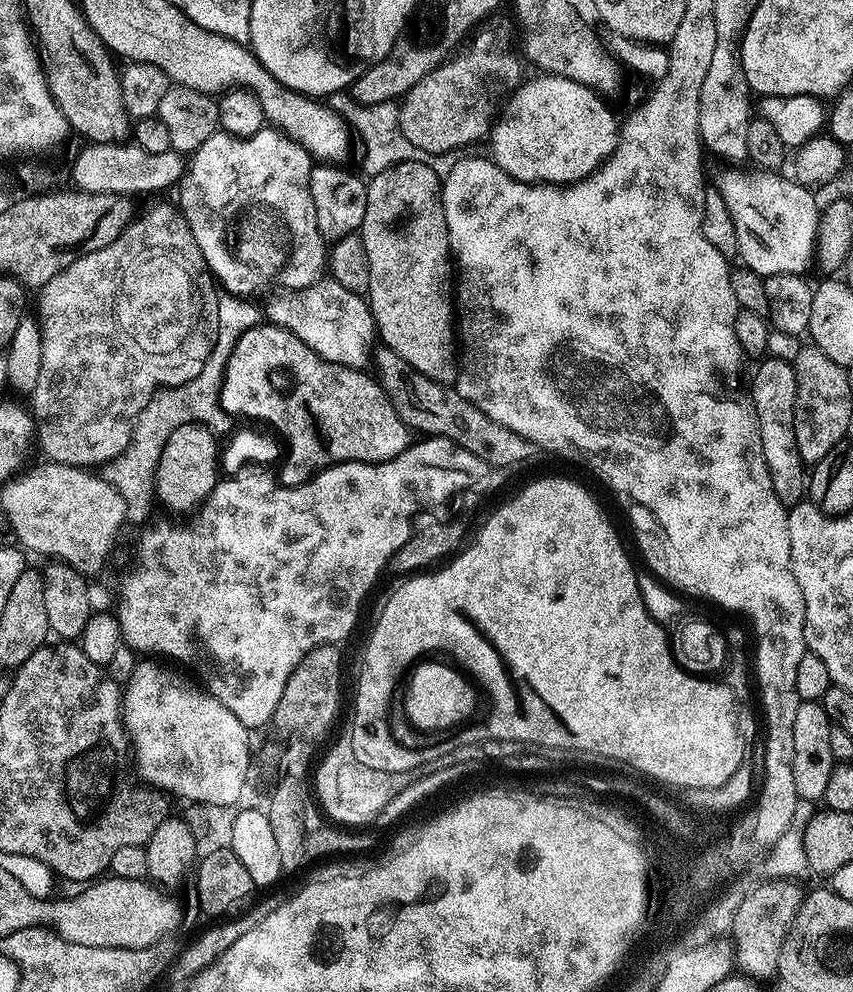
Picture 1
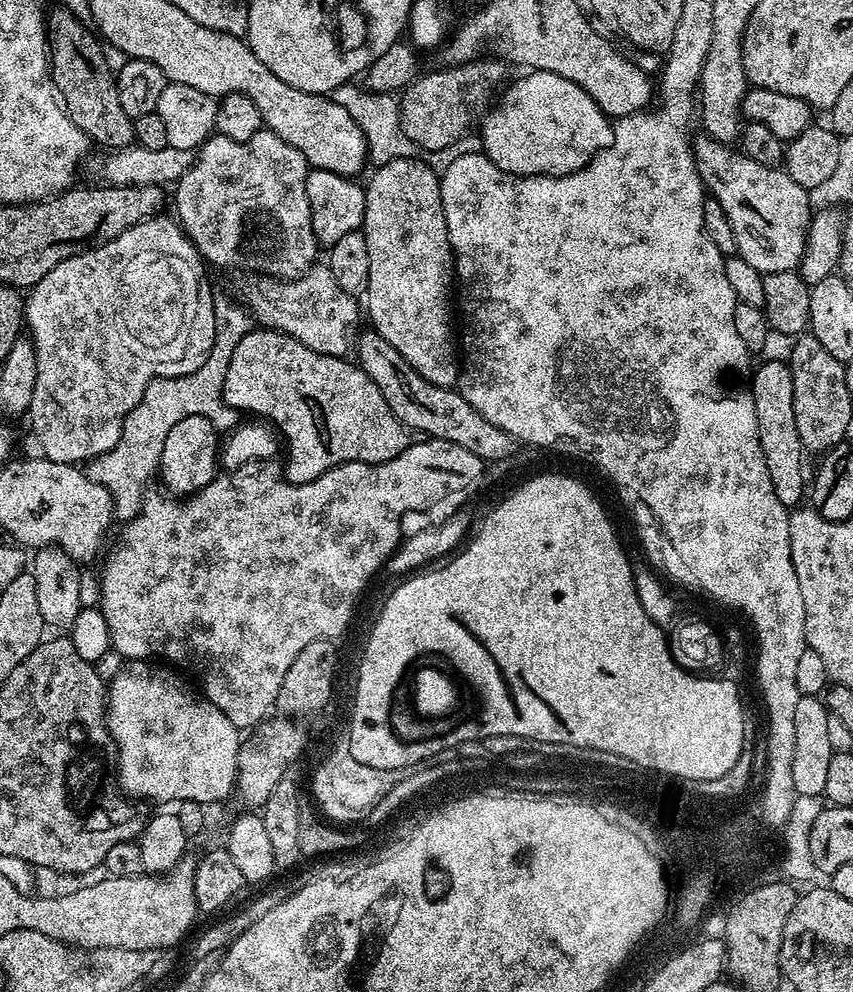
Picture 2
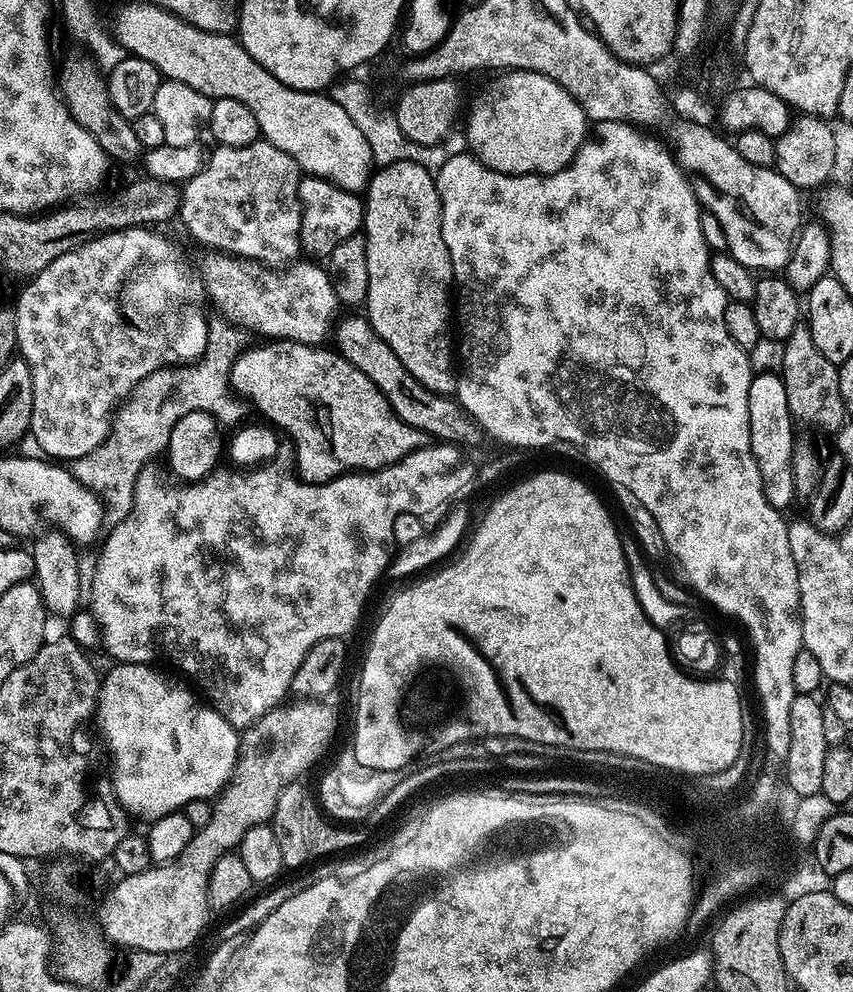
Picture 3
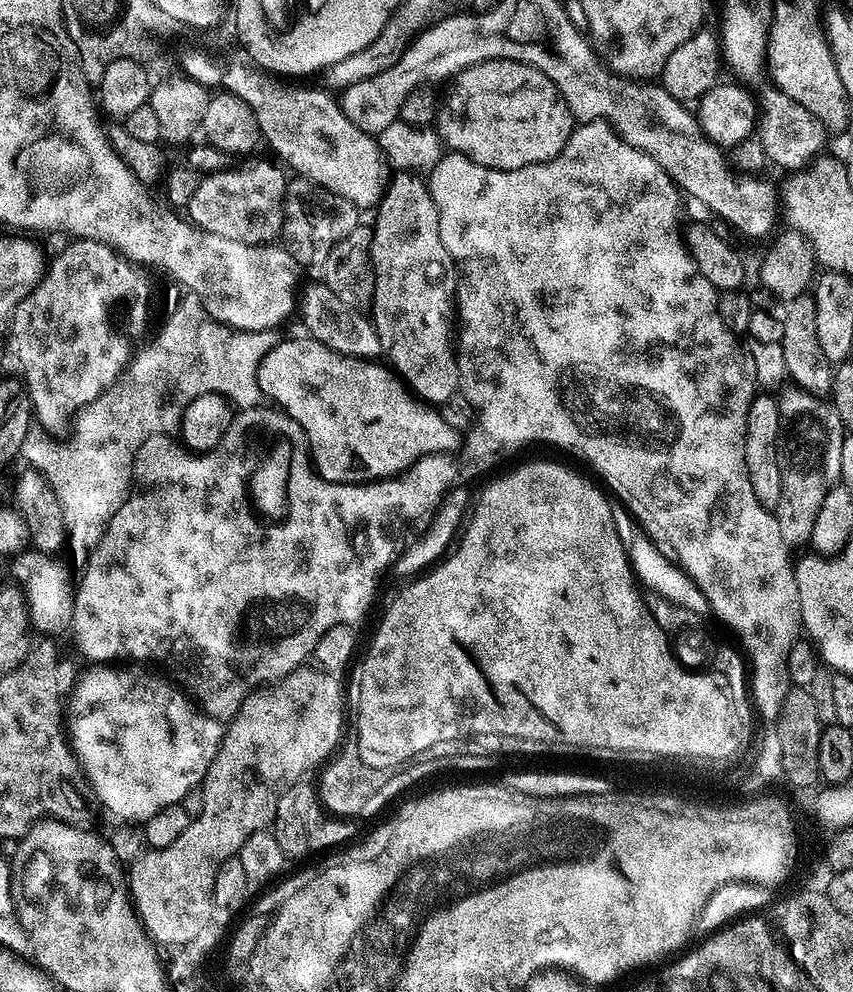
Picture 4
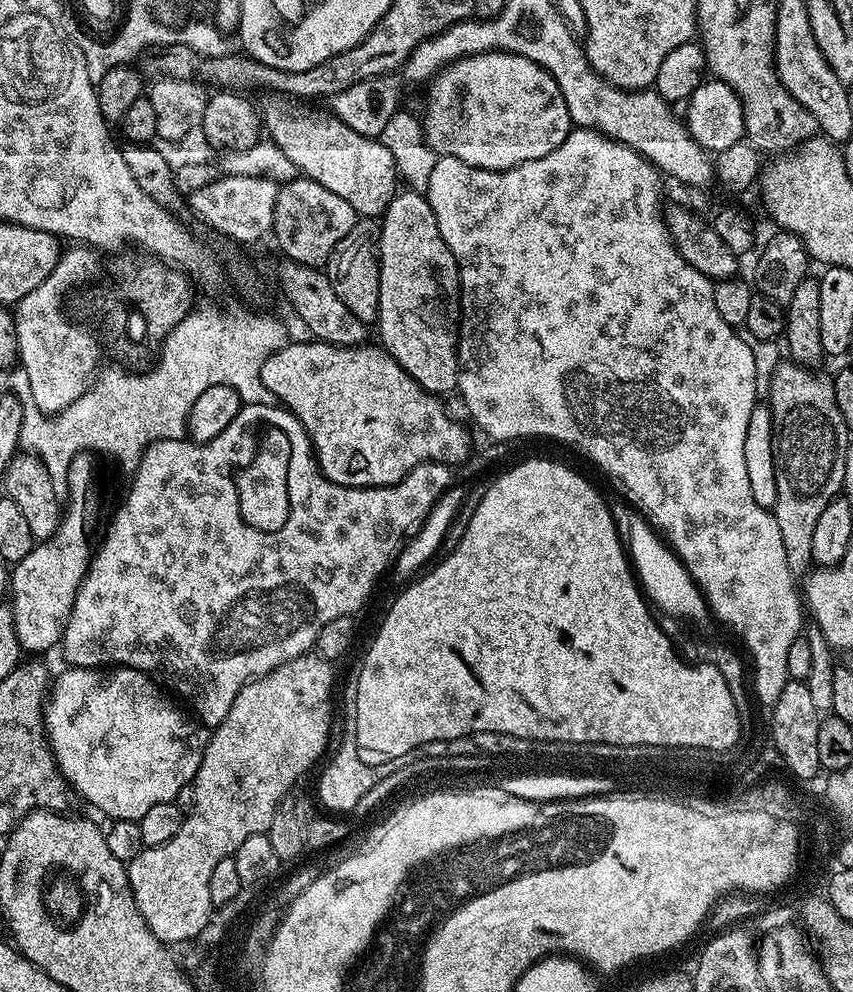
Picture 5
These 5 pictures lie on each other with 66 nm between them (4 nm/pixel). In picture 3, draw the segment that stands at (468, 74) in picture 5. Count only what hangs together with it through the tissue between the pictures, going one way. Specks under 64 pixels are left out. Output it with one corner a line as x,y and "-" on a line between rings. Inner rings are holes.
518,68
504,70
493,76
496,77
477,94
476,101
468,112
468,144
472,147
469,148
471,155
488,168
511,176
548,176
551,172
562,170
576,157
577,150
585,144
590,132
590,121
584,115
580,103
546,74

